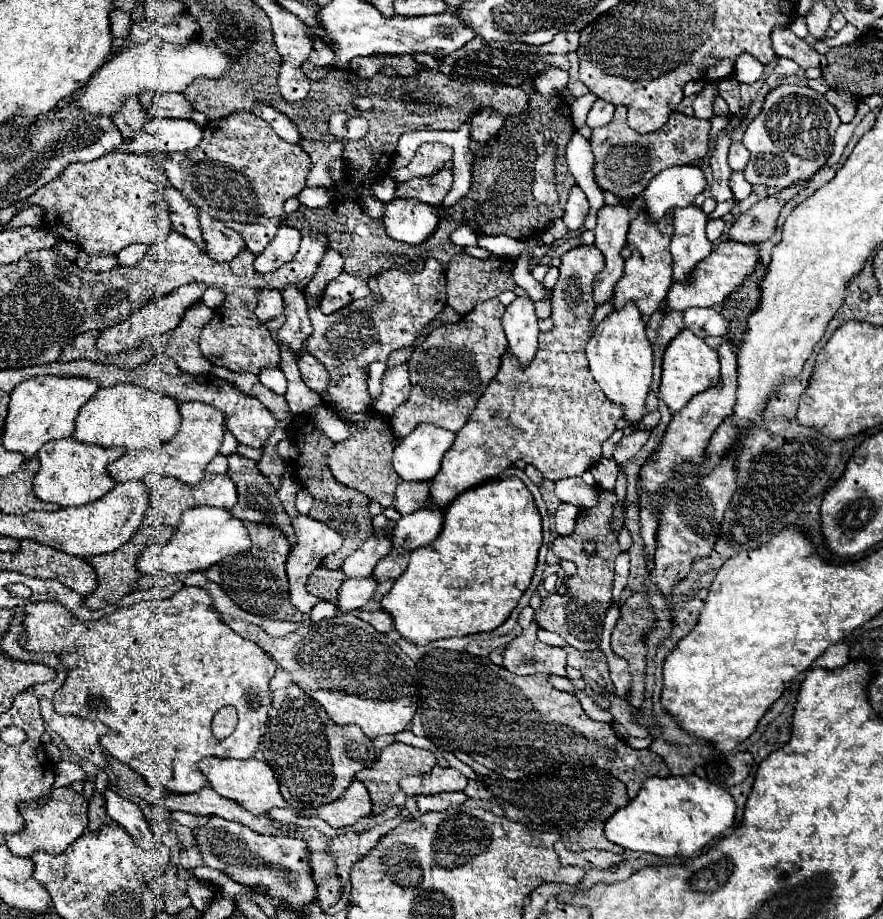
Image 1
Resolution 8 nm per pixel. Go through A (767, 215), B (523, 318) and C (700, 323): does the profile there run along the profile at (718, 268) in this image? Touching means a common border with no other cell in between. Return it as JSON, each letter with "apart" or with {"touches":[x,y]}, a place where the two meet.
{"A":{"touches":[744,243]},"B":"apart","C":{"touches":[700,306]}}

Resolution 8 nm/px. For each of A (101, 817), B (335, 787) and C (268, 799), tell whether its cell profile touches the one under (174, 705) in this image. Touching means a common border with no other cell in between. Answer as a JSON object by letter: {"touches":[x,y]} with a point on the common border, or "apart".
{"A":"apart","B":{"touches":[262,733]},"C":{"touches":[216,757]}}

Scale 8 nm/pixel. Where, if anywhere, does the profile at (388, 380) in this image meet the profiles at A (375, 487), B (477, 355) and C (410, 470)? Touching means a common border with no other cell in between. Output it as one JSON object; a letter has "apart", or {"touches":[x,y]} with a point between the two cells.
{"A":{"touches":[379,411]},"B":{"touches":[410,390]},"C":"apart"}

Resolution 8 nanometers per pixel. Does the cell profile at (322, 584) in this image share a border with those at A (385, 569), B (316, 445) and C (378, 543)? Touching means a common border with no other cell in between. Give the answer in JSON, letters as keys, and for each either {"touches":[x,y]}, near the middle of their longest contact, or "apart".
{"A":"apart","B":{"touches":[329,568]},"C":{"touches":[343,573]}}

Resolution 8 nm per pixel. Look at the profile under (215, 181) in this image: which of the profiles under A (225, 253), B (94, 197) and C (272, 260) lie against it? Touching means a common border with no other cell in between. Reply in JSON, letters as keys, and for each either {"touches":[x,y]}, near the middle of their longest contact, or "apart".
{"A":{"touches":[225,225]},"B":{"touches":[161,168]},"C":{"touches":[270,241]}}

